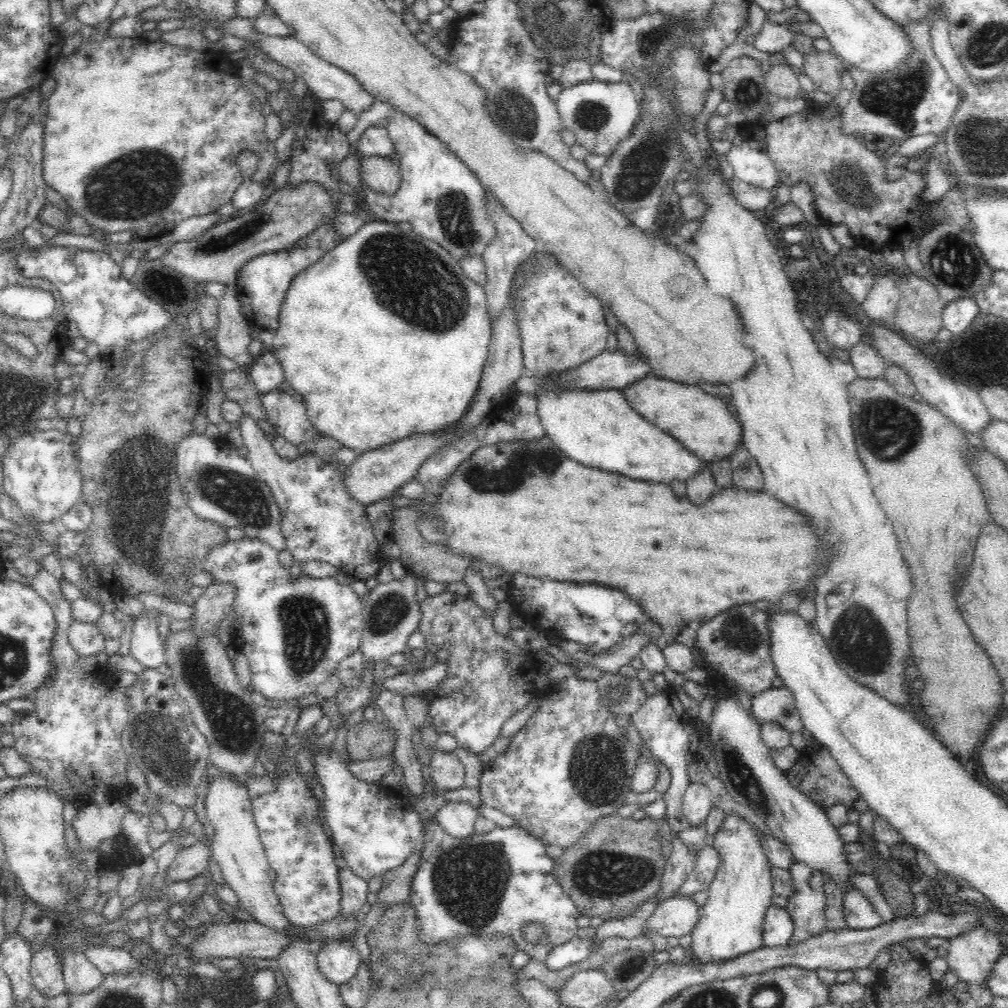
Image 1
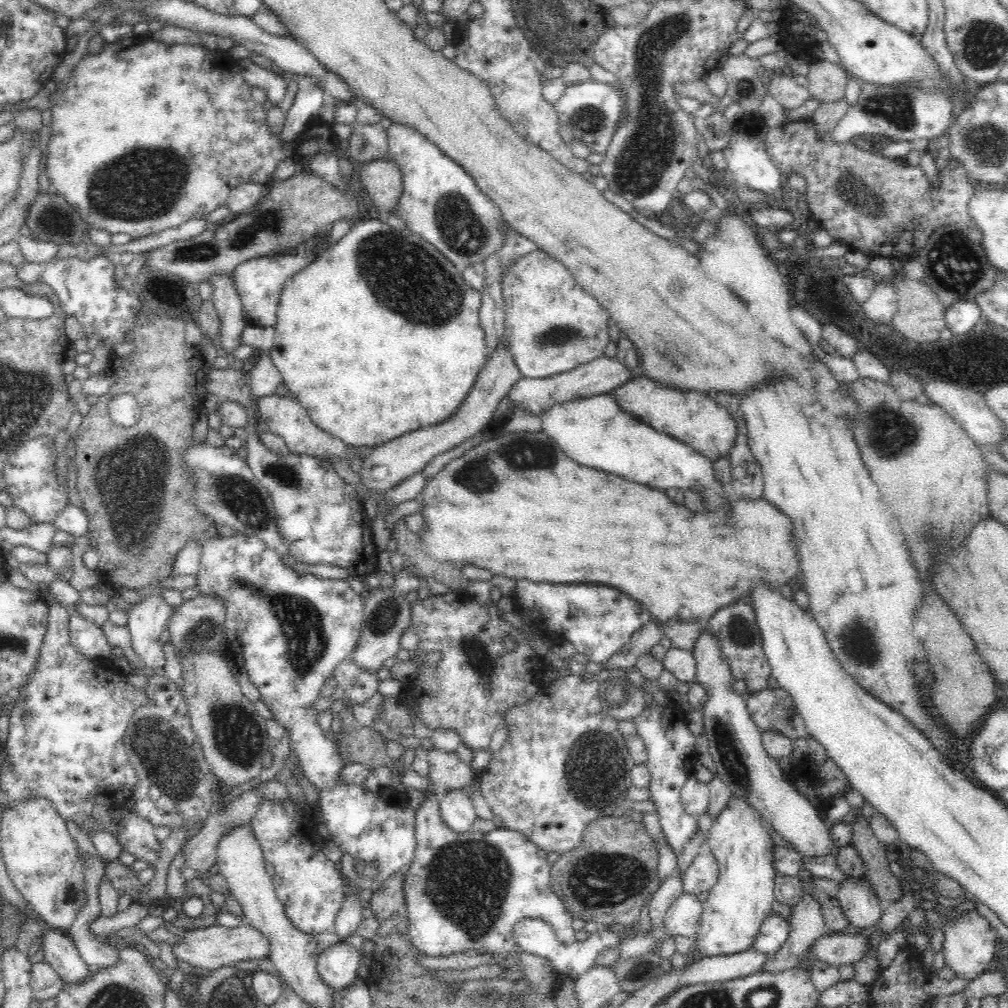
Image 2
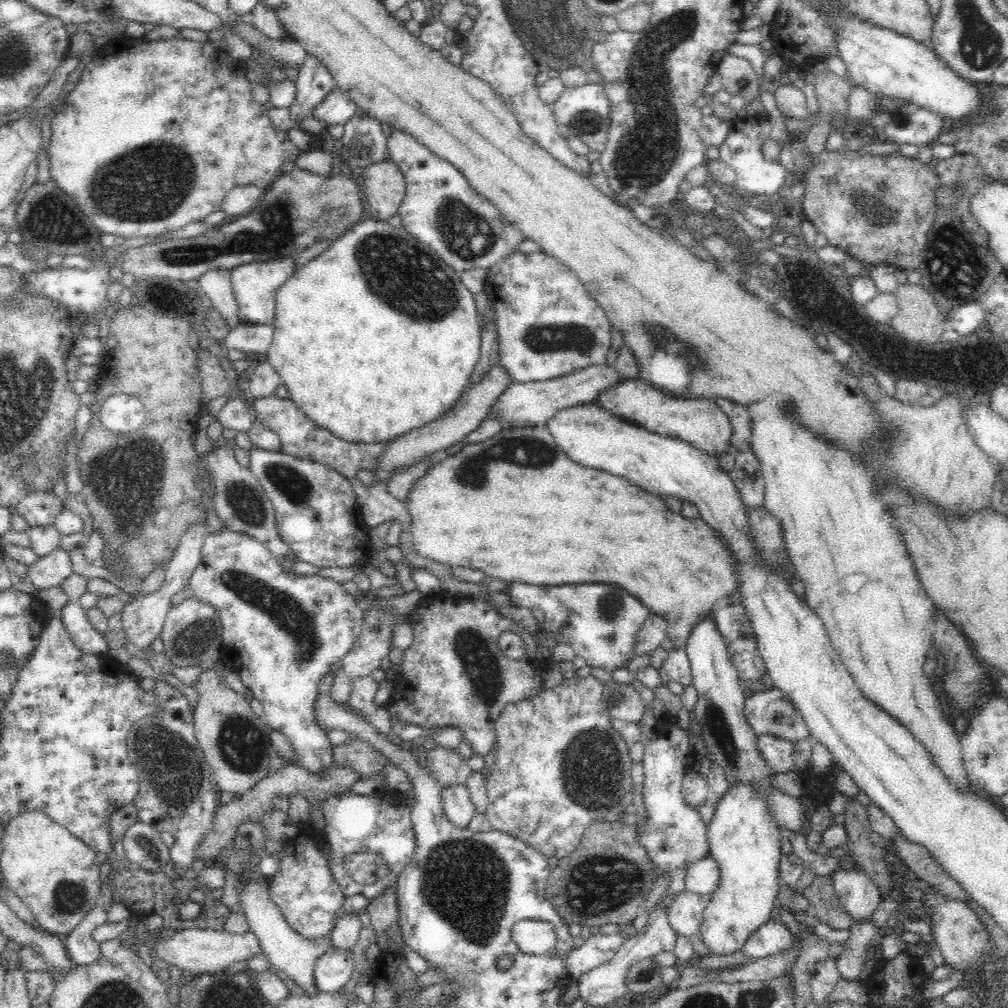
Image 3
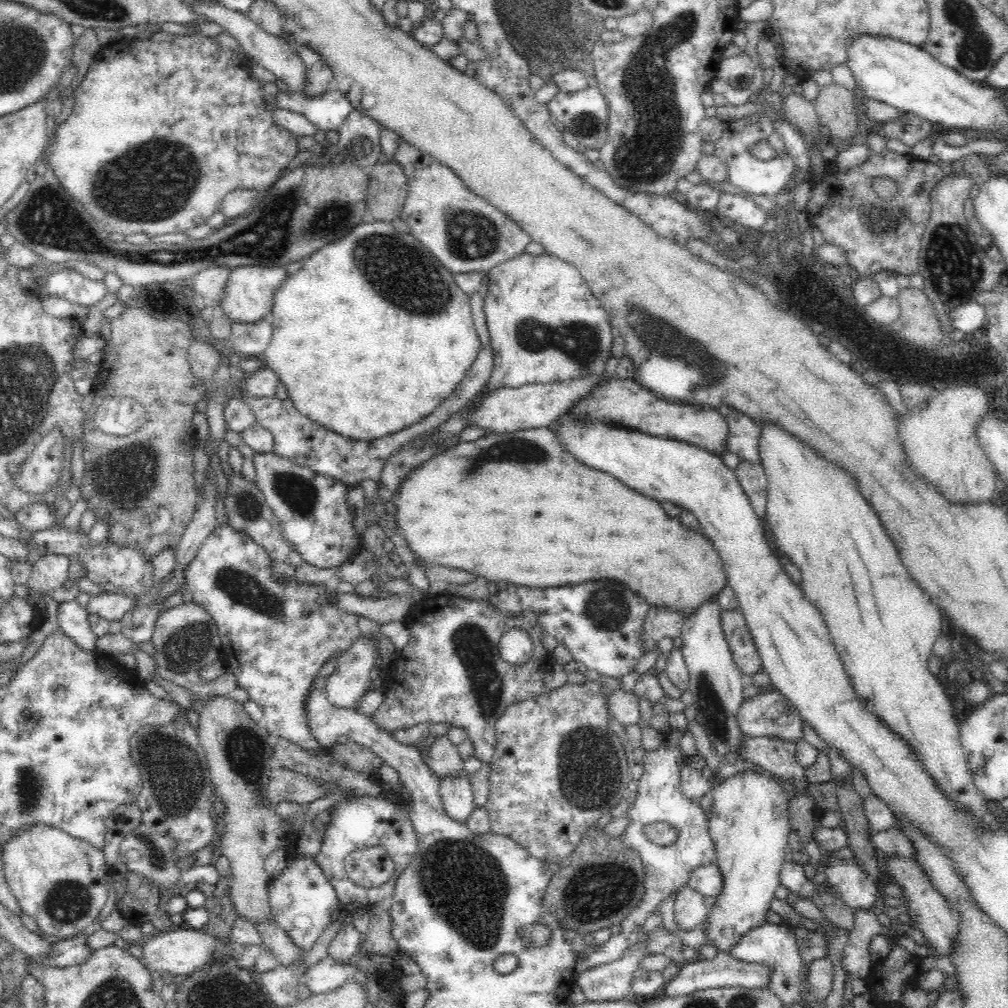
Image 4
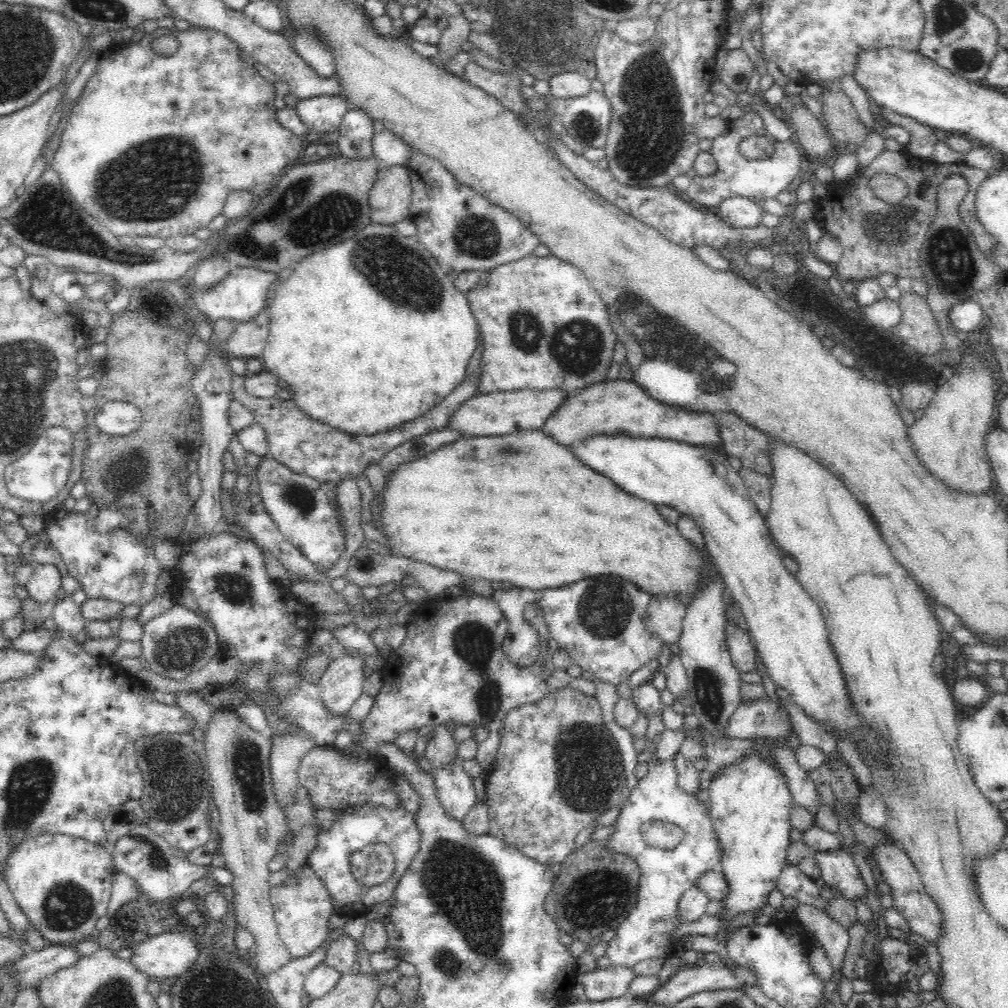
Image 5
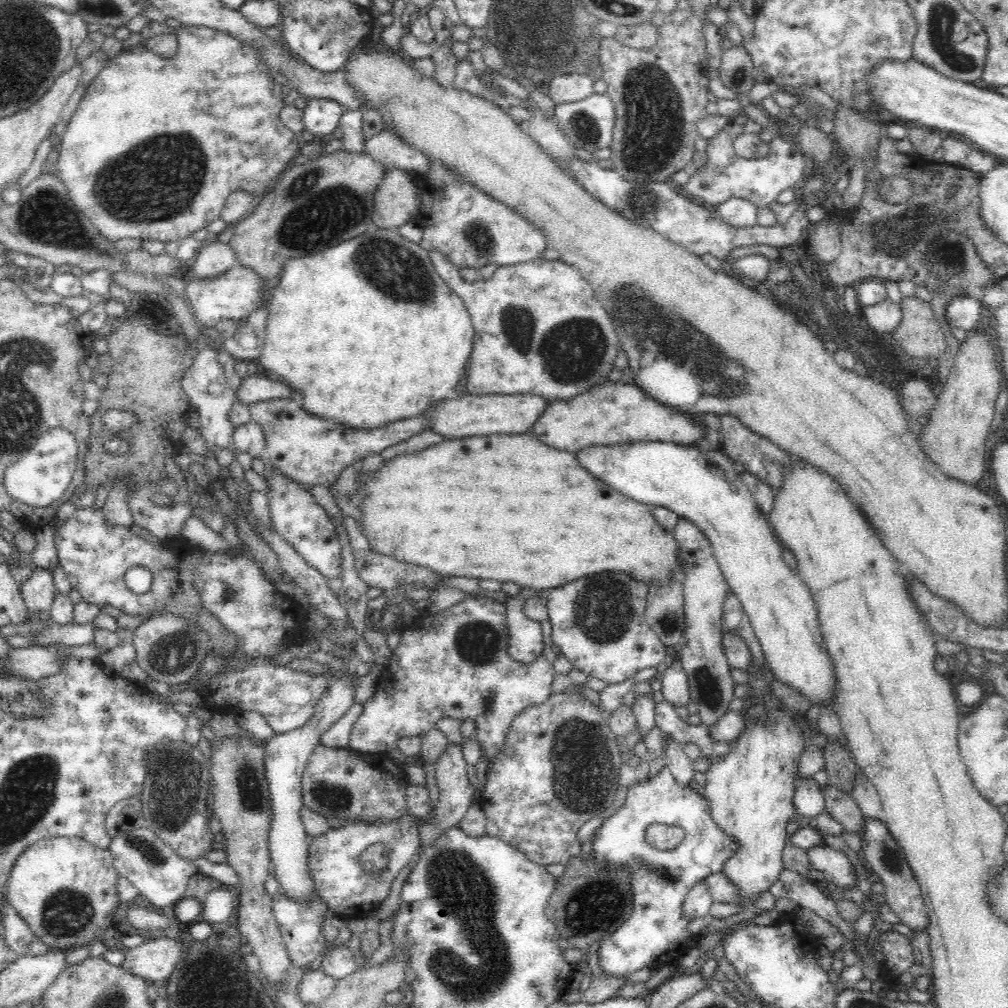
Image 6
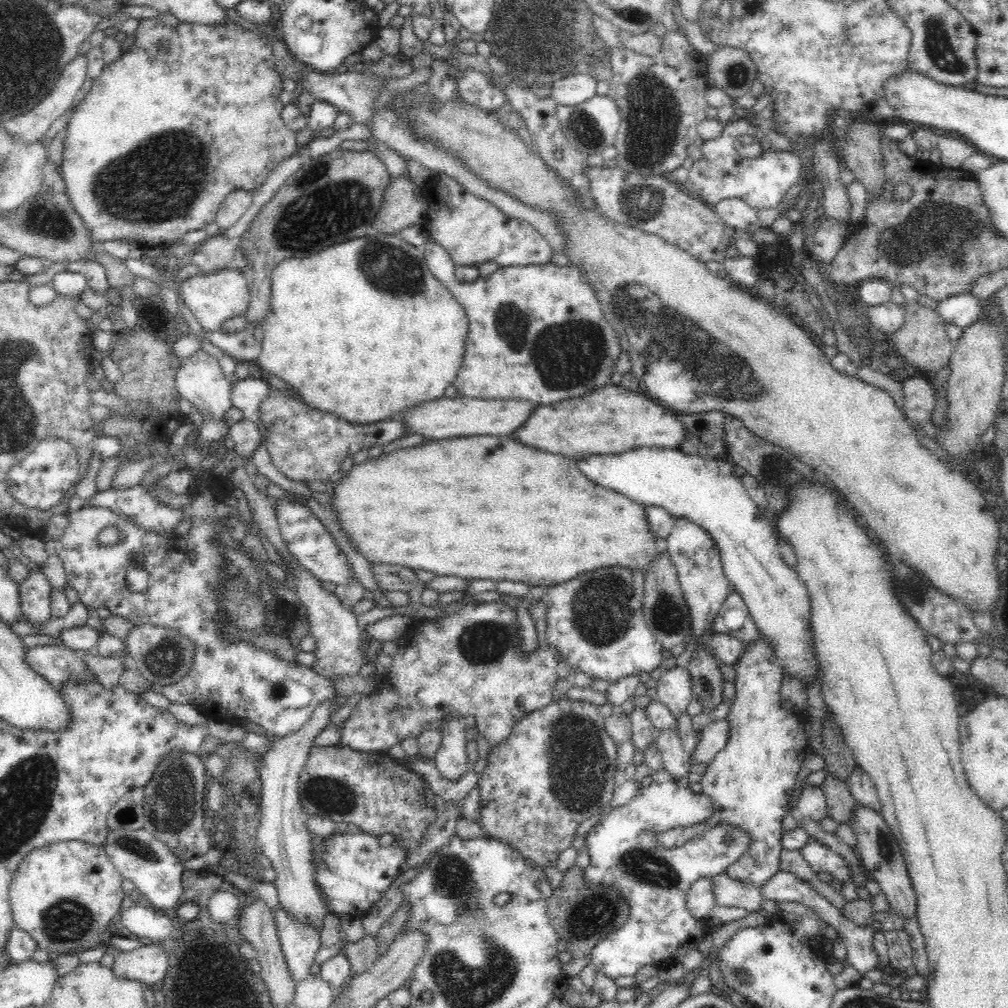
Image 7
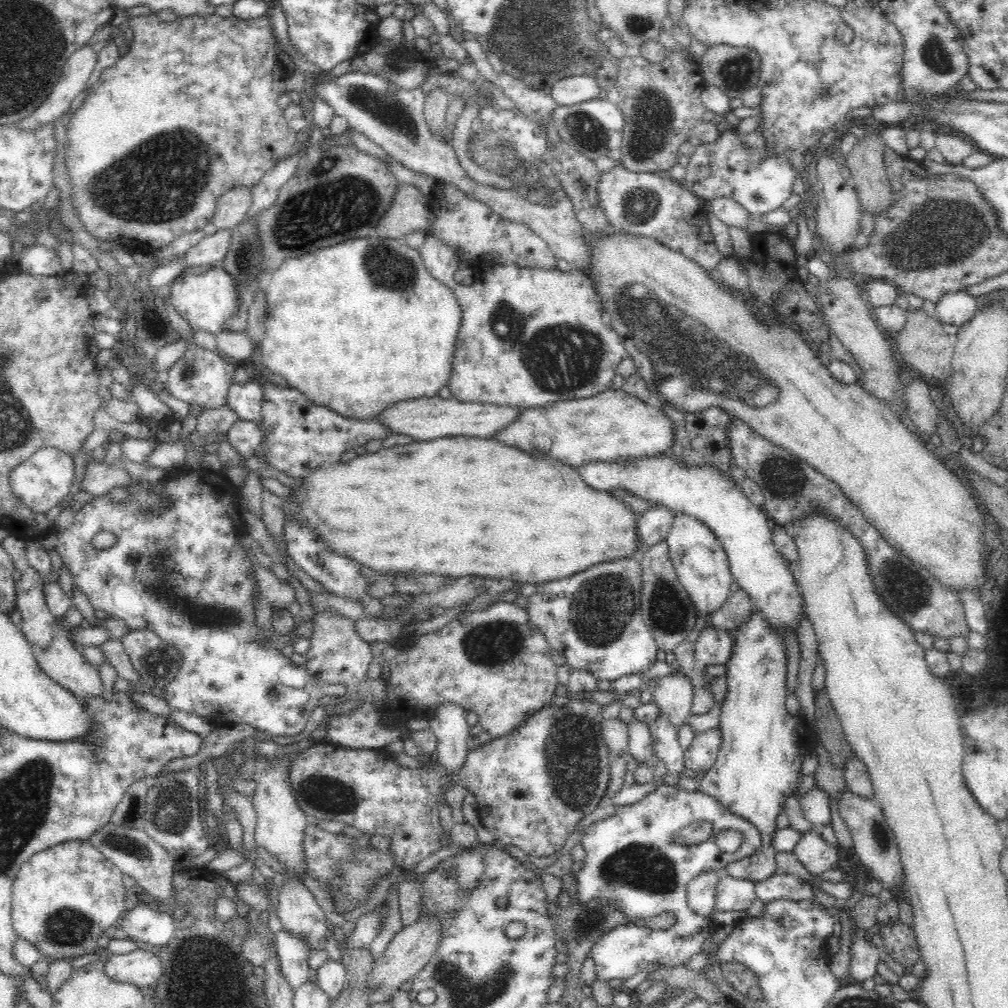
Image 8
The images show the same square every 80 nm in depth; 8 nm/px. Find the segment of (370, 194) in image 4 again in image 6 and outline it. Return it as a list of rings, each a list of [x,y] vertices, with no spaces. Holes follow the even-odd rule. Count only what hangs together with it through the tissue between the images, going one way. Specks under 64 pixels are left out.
[[[387,169],[374,193],[374,228],[398,229],[420,214],[417,182],[400,169]]]

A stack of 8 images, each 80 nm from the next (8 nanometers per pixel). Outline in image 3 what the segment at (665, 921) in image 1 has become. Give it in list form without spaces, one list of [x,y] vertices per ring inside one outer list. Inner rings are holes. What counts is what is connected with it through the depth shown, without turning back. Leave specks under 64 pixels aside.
[[[685,888],[675,897],[667,912],[674,932],[682,934],[692,941],[696,958],[712,955],[699,934],[706,906],[707,903],[703,900],[702,895]]]

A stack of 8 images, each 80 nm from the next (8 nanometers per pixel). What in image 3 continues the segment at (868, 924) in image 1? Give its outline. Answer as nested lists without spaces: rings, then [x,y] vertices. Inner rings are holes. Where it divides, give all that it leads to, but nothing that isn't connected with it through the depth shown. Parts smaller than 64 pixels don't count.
[[[838,866],[829,876],[840,904],[852,920],[868,920],[882,900],[881,892],[872,879],[857,867]]]

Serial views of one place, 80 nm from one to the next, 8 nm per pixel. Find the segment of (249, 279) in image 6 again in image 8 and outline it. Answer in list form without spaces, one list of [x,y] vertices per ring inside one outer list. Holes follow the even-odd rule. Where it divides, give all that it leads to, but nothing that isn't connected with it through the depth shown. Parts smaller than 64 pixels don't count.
[[[220,265],[200,274],[182,272],[171,284],[168,296],[164,298],[164,306],[176,310],[187,321],[193,334],[199,330],[218,334],[223,330],[223,322],[238,310],[238,293],[234,281]]]

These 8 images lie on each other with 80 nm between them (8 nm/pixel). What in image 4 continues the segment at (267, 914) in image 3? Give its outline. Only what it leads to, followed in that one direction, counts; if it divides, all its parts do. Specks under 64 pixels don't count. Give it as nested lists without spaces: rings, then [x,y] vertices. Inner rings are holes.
[[[275,920],[260,923],[255,928],[262,937],[262,945],[272,951],[279,964],[290,964],[290,962],[302,958],[302,954],[305,953],[294,945],[294,941],[278,927],[278,923]]]

